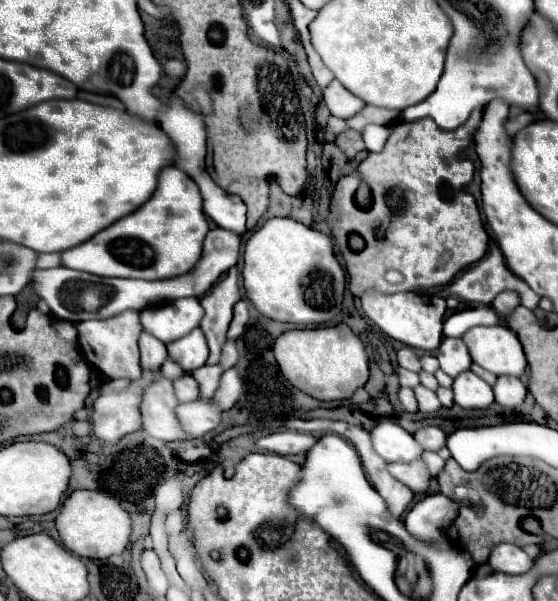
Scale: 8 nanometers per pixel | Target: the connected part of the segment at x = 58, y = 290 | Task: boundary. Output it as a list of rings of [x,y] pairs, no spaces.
[[[213,229],[207,233],[203,243],[203,253],[197,265],[179,277],[163,279],[163,281],[141,281],[141,279],[107,279],[97,277],[91,273],[67,269],[67,267],[53,267],[53,269],[33,269],[31,271],[31,285],[33,291],[47,303],[51,315],[57,319],[65,319],[71,323],[81,323],[87,319],[107,319],[119,315],[127,309],[143,311],[147,307],[157,307],[167,301],[175,301],[181,297],[201,297],[207,289],[219,279],[221,273],[231,269],[239,257],[239,235],[227,229]]]

